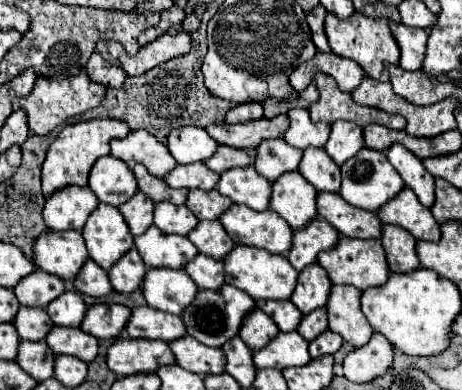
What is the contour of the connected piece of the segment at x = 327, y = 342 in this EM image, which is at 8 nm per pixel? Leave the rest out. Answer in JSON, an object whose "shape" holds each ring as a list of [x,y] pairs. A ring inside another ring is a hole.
{"shape":[[[328,330],[324,334],[320,334],[316,340],[310,342],[310,356],[312,358],[320,358],[326,354],[336,354],[342,346],[342,336],[336,336],[336,332]]]}

